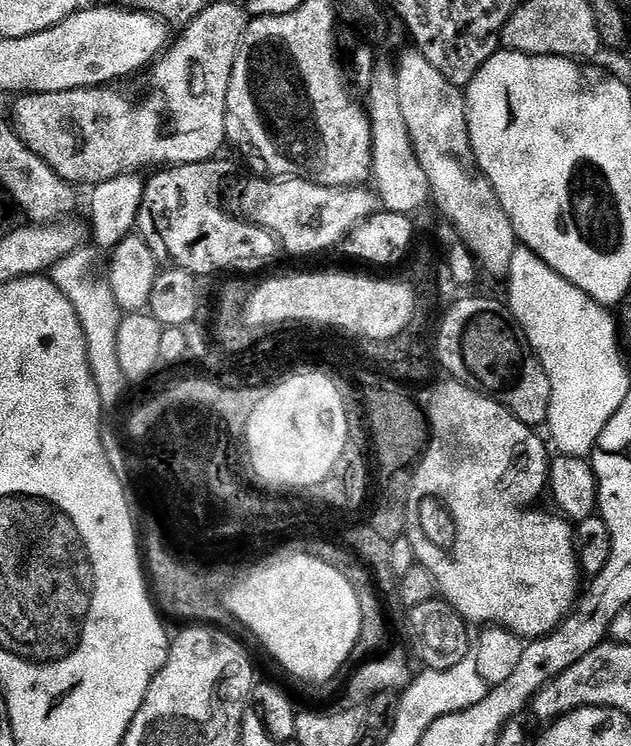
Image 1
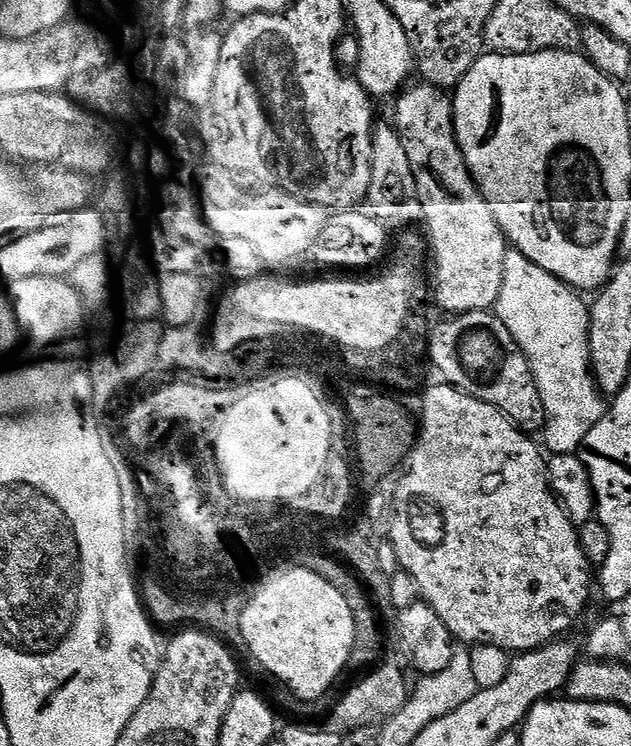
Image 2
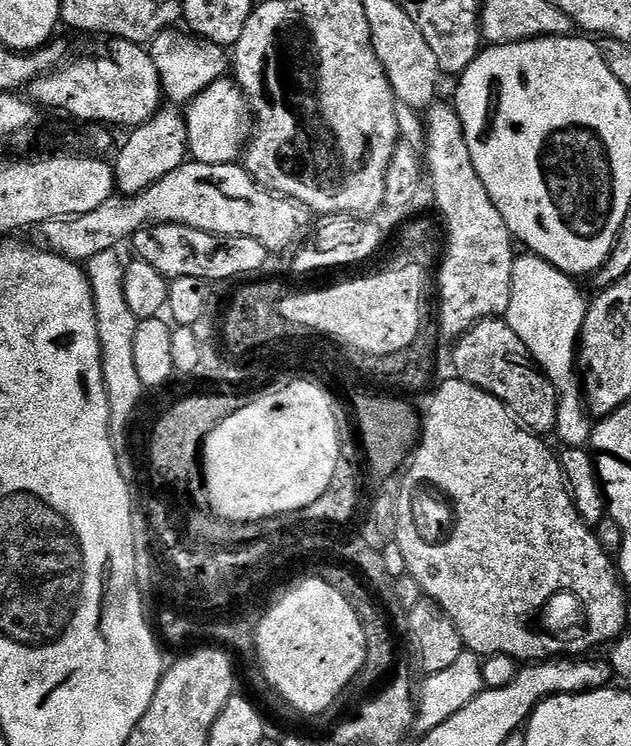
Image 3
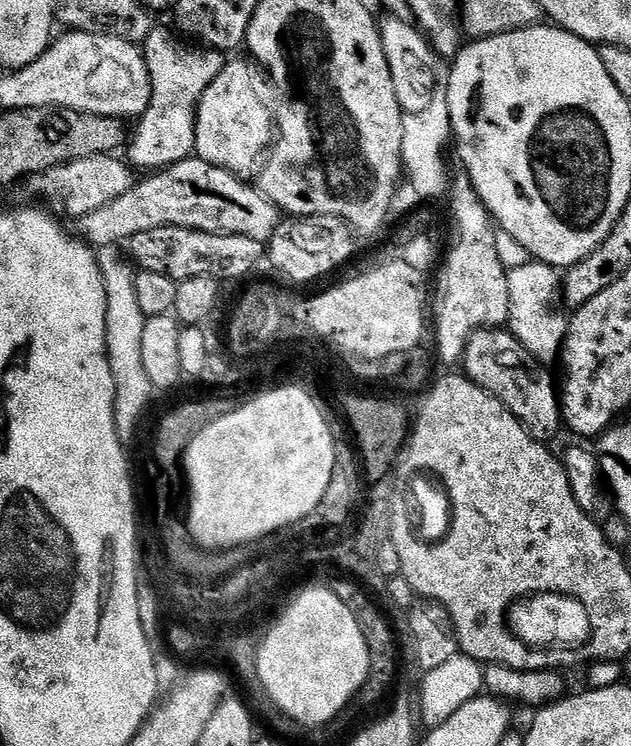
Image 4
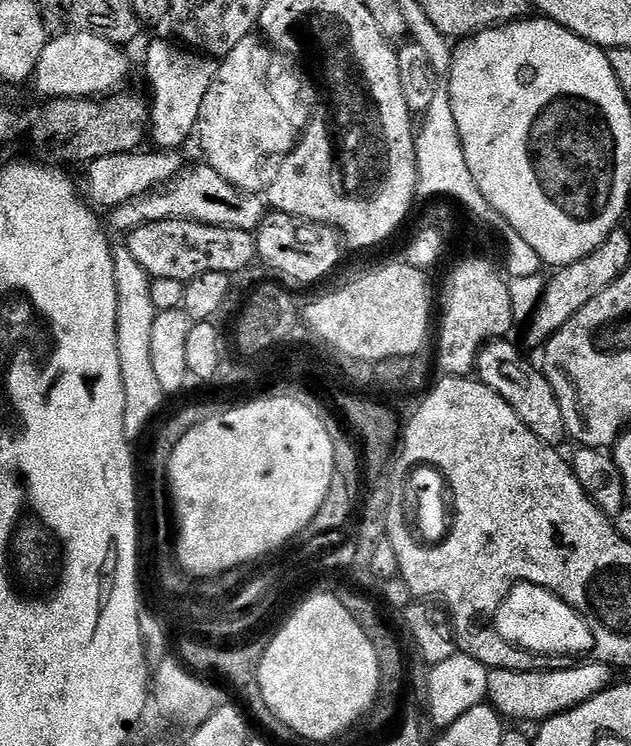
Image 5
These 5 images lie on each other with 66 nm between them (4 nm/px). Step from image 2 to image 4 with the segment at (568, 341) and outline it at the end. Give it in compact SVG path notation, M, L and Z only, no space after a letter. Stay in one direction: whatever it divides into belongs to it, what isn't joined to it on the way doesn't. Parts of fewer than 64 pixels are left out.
M528 262L532 264L520 264L517 268L514 266L508 268L508 289L510 290L510 310L508 311L507 331L522 342L522 346L536 357L541 364L551 365L551 360L555 361L559 357L560 349L564 347L564 339L568 333L569 317L560 313L562 300L562 276L551 264L541 264L539 262Z

